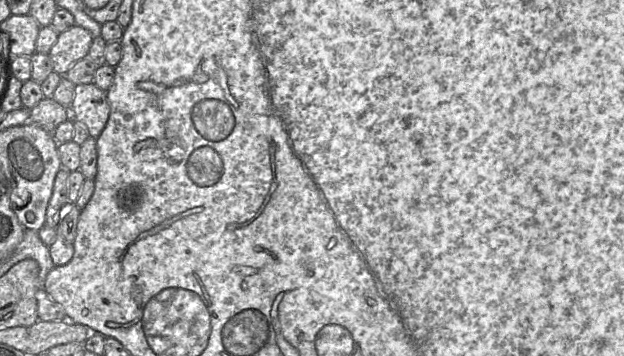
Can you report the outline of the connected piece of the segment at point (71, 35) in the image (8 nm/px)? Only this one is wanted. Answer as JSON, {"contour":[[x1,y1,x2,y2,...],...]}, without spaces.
{"contour":[[78,25,59,33,49,51,53,71,65,75,76,62,88,55,92,41,91,33]]}

